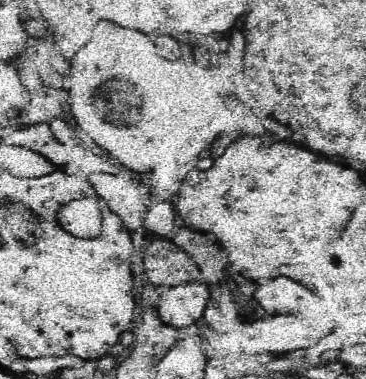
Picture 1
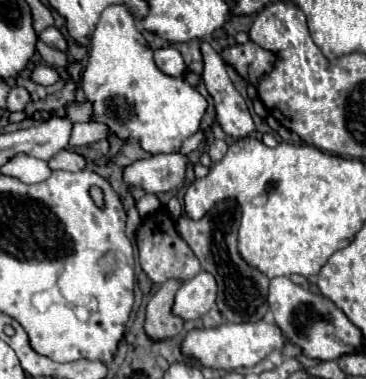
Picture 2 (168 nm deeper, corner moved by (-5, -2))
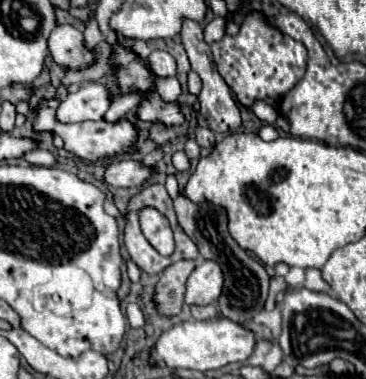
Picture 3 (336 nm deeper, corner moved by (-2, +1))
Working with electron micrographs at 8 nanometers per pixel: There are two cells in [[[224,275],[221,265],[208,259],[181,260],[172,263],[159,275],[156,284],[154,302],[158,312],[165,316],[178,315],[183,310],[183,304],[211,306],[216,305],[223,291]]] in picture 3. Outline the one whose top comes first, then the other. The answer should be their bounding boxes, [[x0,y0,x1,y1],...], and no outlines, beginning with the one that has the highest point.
[[185,259,224,305],[154,260,197,316]]

